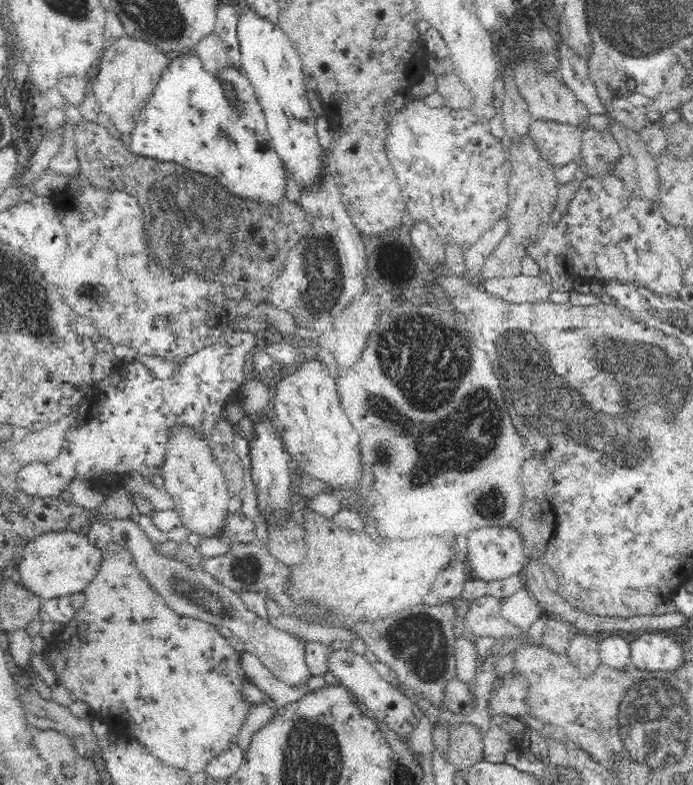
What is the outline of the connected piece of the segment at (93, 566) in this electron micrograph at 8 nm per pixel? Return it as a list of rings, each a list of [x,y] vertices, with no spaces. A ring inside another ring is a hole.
[[[83,530],[44,532],[31,539],[26,546],[24,560],[17,569],[16,577],[42,599],[83,592],[104,562],[103,550],[98,548],[98,544],[90,542],[88,532]]]

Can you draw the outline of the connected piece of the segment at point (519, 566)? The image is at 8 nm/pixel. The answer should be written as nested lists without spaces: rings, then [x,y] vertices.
[[[513,527],[506,528],[480,528],[470,531],[464,537],[463,550],[466,550],[466,556],[462,558],[470,566],[473,586],[480,585],[483,582],[491,583],[493,580],[504,580],[510,576],[520,574],[524,568],[526,556],[521,543],[519,534]]]

